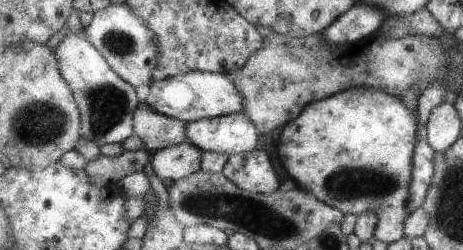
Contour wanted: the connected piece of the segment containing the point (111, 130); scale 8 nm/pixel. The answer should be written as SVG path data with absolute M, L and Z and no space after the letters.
M85 30L77 35L70 31L66 33L63 41L57 46L57 51L60 70L70 83L82 111L82 137L93 141L99 147L105 144L120 144L129 139L134 134L134 113L141 103L134 87L111 67L107 58L87 39Z

